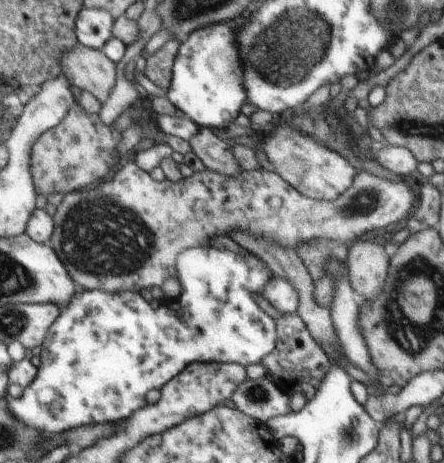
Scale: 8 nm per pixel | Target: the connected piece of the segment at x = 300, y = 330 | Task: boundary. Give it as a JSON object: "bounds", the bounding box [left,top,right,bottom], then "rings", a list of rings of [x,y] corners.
{"bounds":[259,312,332,401],"rings":[[[297,312],[283,314],[275,320],[275,323],[277,324],[278,342],[274,351],[263,357],[259,364],[266,369],[267,377],[287,396],[303,394],[309,401],[317,393],[320,383],[323,383],[323,378],[332,368],[330,359],[321,345],[313,339]]]}

